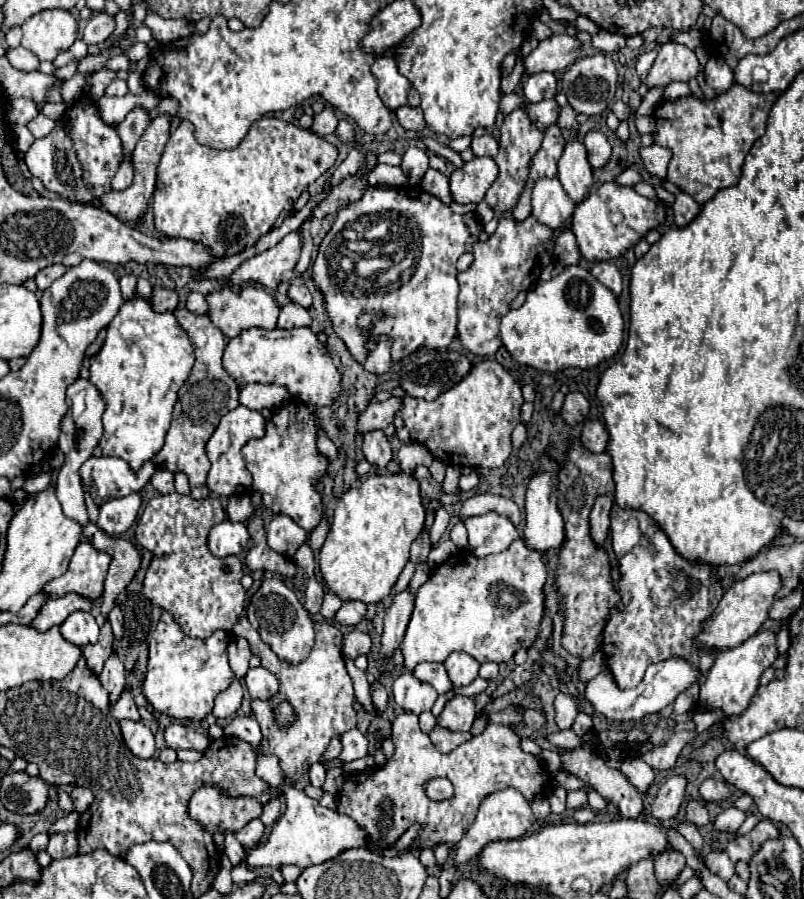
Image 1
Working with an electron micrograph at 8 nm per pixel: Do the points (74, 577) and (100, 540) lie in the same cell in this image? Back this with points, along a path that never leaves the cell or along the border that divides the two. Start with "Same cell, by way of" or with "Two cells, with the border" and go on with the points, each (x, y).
Two cells, with the border (81, 540), (89, 541), (98, 551), (110, 554), (111, 557), (111, 563), (106, 578), (104, 579), (103, 595), (101, 596), (99, 601)

